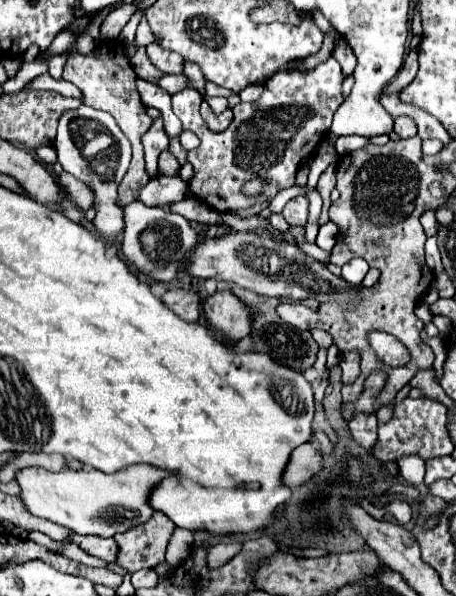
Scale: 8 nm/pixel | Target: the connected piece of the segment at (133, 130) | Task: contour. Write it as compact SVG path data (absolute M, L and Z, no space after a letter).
M103 41L97 45L99 49L99 57L89 55L79 55L79 53L71 53L67 59L67 65L63 69L63 79L71 81L73 85L77 85L83 93L83 103L107 111L115 117L117 125L121 127L121 131L125 133L125 137L131 141L133 147L133 159L127 170L127 175L123 177L121 185L119 185L119 205L124 207L139 201L139 187L143 189L147 185L147 181L151 179L147 169L145 169L145 153L143 153L143 143L141 137L145 135L145 131L151 125L151 117L145 113L145 105L139 99L137 87L135 87L135 71L129 63L129 57L125 55L125 47L121 41Z

